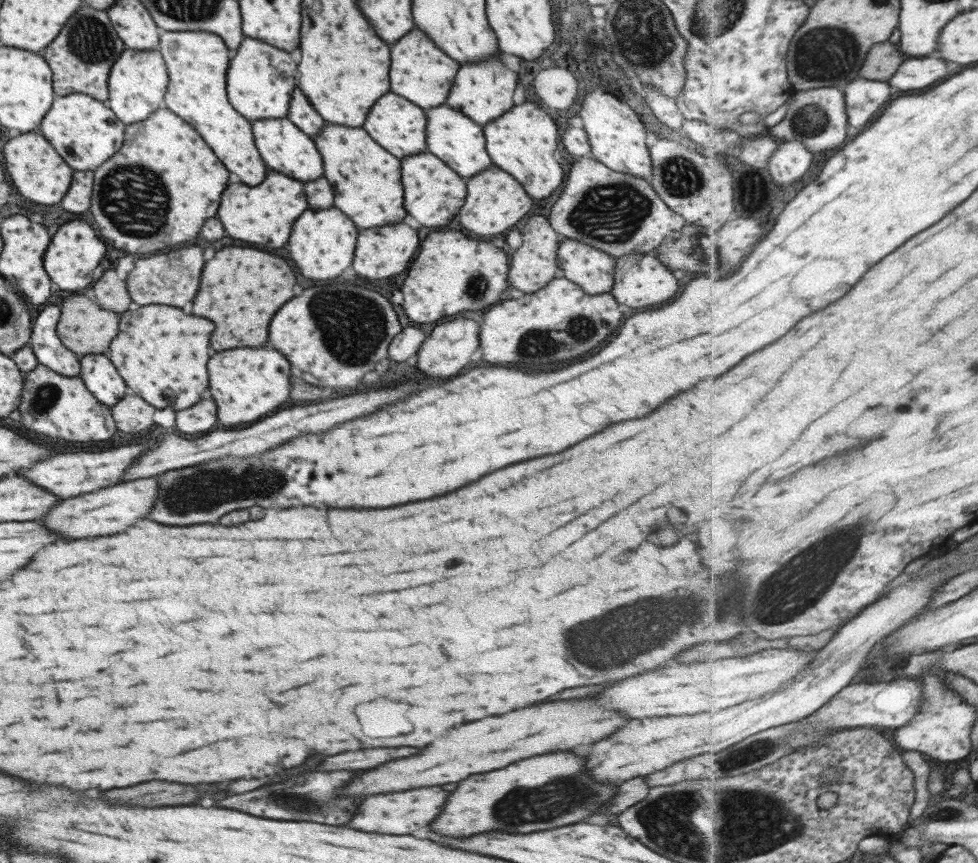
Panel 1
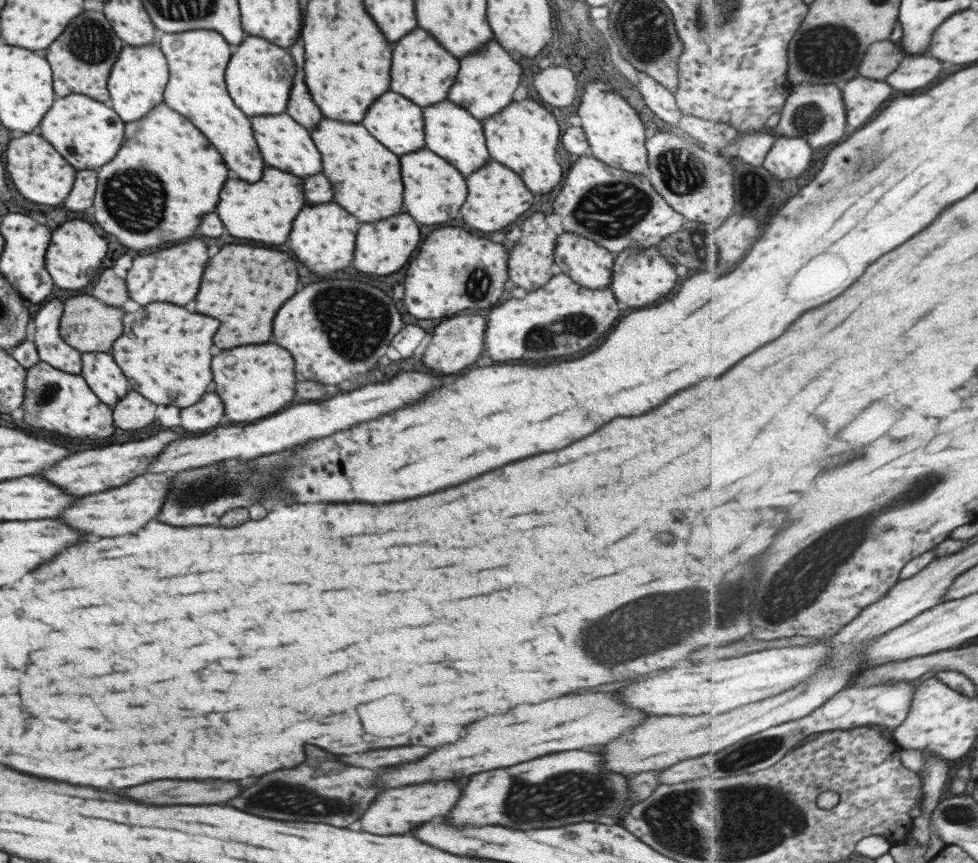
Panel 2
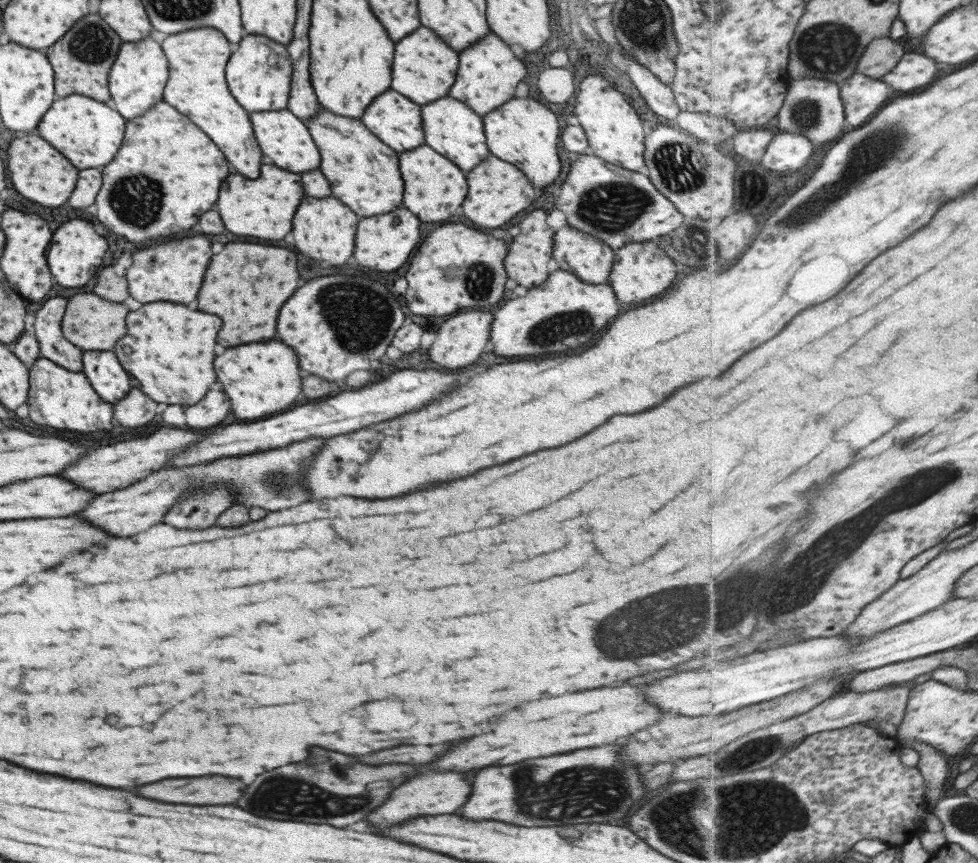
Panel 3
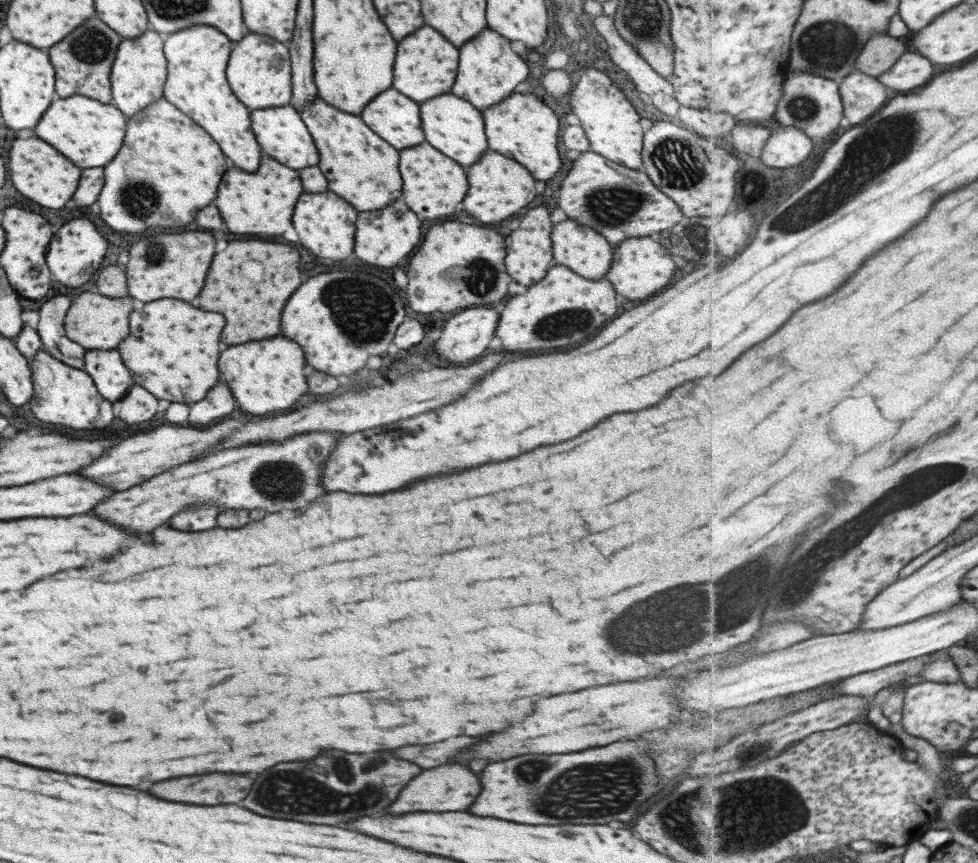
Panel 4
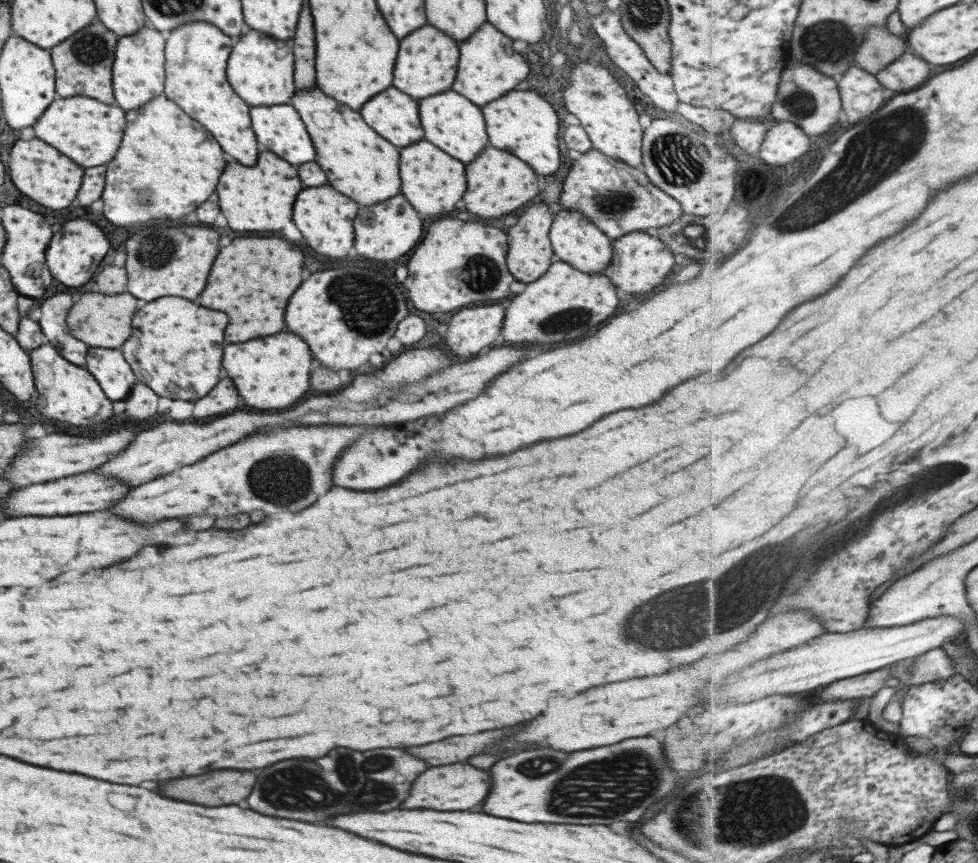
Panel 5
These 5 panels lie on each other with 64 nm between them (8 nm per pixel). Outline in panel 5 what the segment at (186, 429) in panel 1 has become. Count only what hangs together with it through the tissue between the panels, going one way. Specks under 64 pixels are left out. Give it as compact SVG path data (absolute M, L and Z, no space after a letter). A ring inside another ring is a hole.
M221 378L213 390L209 390L209 394L195 402L191 420L211 420L217 414L227 414L235 408L239 408L239 394L229 378Z

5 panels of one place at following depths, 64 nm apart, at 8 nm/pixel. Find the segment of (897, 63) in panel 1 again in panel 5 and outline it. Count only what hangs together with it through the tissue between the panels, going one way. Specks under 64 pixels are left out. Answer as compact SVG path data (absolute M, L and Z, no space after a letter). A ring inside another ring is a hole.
M885 25L867 29L867 38L862 44L856 54L856 64L871 74L889 66L907 50L905 38L891 34Z

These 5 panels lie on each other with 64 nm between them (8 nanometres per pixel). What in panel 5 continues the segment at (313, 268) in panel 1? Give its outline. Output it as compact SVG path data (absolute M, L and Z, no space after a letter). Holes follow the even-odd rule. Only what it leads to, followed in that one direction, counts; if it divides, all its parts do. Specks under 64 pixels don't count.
M328 184L307 187L297 194L293 202L293 222L301 232L305 244L313 248L317 254L329 258L341 258L353 247L353 218L358 212L358 207L355 201L338 193Z

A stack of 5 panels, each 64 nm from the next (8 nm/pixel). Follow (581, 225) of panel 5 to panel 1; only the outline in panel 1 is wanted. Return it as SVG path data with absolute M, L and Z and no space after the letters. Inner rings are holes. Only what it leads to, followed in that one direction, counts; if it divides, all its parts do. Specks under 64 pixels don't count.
M560 237L556 251L557 268L561 270L561 274L568 281L583 289L585 294L601 294L611 290L615 263L616 259L601 252L601 250L595 250L595 248L583 243L579 244L579 242L575 242L575 240L570 238Z

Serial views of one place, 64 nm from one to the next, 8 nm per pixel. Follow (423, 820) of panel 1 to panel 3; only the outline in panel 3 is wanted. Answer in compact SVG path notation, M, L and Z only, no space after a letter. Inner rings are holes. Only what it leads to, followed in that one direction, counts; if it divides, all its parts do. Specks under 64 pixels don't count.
M431 772L411 778L409 782L397 786L391 792L391 798L387 798L379 808L375 808L367 820L373 826L389 828L387 824L397 824L413 816L433 816L433 814L451 814L463 806L467 800L467 794L471 794L471 784L465 774L461 772Z

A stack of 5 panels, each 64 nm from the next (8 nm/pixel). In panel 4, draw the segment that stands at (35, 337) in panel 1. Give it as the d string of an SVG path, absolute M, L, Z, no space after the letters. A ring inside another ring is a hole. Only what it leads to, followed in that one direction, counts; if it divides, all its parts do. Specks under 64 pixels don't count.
M54 296L37 307L39 314L35 330L41 337L42 347L64 365L83 370L84 352L80 344L69 340L64 333L64 316L70 305L67 296Z

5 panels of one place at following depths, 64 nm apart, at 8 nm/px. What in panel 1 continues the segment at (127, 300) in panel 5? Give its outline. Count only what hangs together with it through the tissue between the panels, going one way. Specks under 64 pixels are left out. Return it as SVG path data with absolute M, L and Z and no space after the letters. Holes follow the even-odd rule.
M71 296L65 298L61 304L61 316L58 318L55 332L61 344L78 356L104 354L103 350L107 350L109 342L117 334L117 322L119 316L115 312L101 310L93 300L85 296Z

